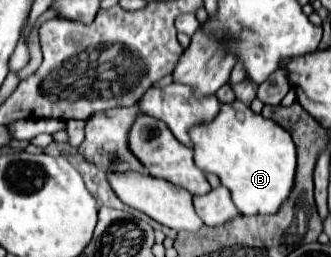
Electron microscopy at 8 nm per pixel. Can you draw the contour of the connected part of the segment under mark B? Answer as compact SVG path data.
M235 100L233 104L223 104L213 122L191 128L191 140L195 142L195 164L203 172L219 176L241 214L273 216L287 202L295 184L297 150L291 134L273 120L255 114L249 106Z

